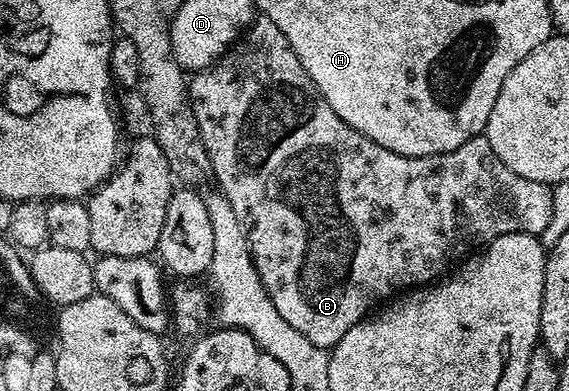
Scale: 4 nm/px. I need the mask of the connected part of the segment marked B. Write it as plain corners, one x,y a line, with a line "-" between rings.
256,16
246,32
242,34
238,44
228,49
215,64
207,69
198,70
190,78
189,88
193,115
197,115
197,127
201,127
201,139
205,139
205,151
209,151
214,184
219,184
218,192
225,199
229,199
229,207
233,207
233,211
237,211
237,219
241,219
249,239
251,258
257,267
257,275
261,275
261,283
265,283
265,291
269,299
273,299
273,307
283,316
285,323
293,327
293,331
301,331
301,335
305,335
309,343
322,349
328,351
334,349
335,344
345,335
345,331
349,331
349,327
362,321
380,303
394,298
400,291
432,284
436,279
442,278
460,259
486,246
495,237
510,233
542,235
545,227
549,227
551,222
552,186
537,183
533,179
525,179
509,171
509,167
505,167
505,163
497,159
493,147
489,147
489,139
486,135
469,139
461,143
461,147
448,153
438,153
428,157
406,157
373,143
373,139
349,127
349,123
342,121
333,111
333,107
325,103
313,79
309,79
305,67
301,67
301,59
293,55
293,47
289,47
289,39
285,39
277,23
273,23
273,19
268,17

